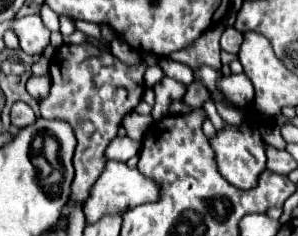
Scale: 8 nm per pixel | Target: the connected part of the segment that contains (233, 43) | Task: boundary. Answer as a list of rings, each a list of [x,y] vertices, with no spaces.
[[[227,28],[220,38],[220,47],[227,52],[237,54],[237,50],[241,48],[241,42],[243,42],[243,34],[235,28]]]

